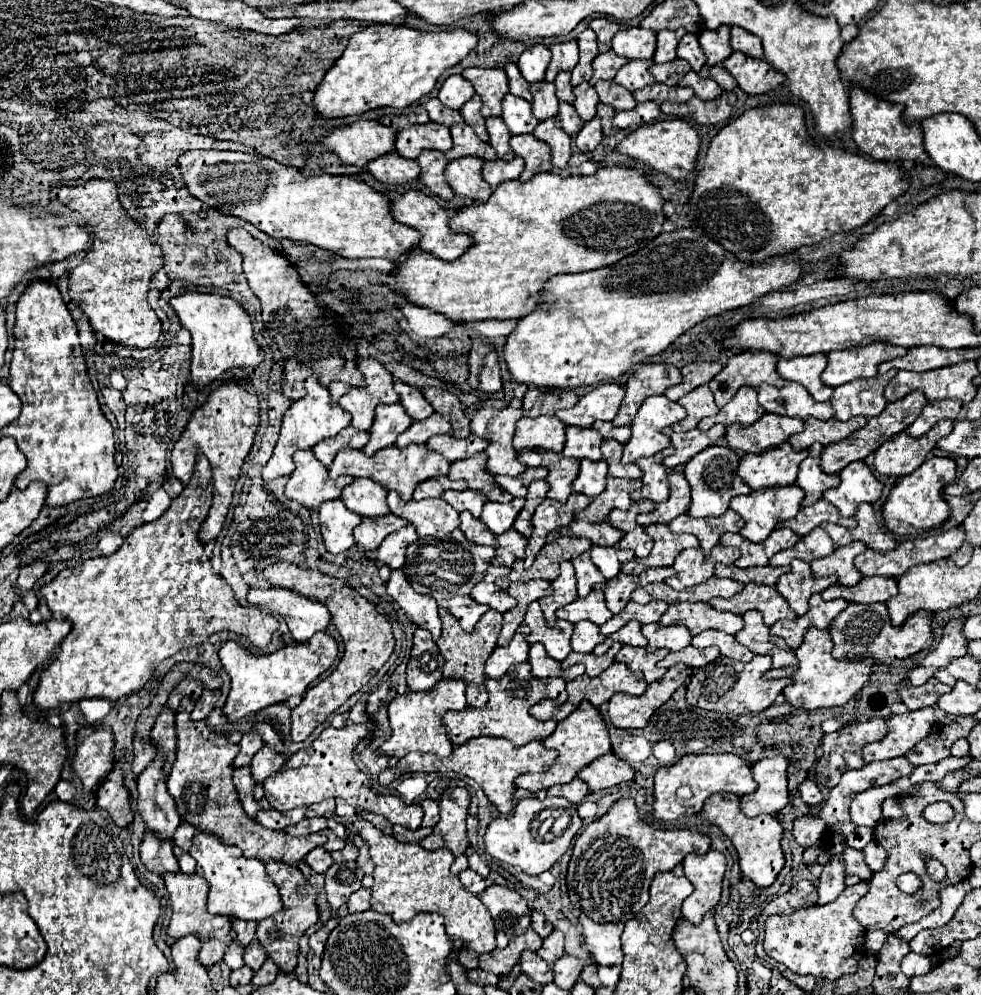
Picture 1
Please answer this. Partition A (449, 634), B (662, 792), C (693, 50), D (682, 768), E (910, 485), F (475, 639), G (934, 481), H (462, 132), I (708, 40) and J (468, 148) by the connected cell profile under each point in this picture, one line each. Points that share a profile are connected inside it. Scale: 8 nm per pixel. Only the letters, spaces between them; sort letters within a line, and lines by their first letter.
A F
B D
C
E G
H J
I

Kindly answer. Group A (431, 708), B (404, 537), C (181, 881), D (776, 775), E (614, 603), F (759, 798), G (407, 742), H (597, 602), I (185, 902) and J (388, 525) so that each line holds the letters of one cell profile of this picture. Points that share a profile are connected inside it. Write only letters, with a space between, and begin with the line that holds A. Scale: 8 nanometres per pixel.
A G
B
C I
D F
E
H
J

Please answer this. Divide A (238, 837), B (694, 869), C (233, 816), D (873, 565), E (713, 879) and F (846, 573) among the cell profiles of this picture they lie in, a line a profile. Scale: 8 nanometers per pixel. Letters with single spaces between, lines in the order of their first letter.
A C
B E
D
F

